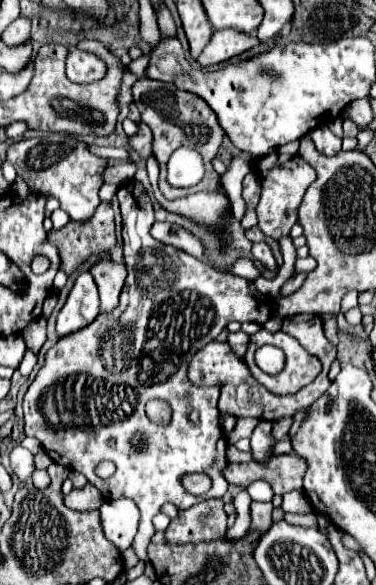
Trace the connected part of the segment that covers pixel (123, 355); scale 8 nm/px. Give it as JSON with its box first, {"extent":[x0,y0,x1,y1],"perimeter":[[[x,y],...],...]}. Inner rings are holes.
{"extent":[24,180,270,562],"perimeter":[[[130,180],[118,190],[120,210],[122,210],[122,238],[124,238],[124,260],[128,266],[126,286],[120,294],[120,306],[112,310],[112,314],[100,314],[92,326],[76,334],[68,334],[68,338],[60,338],[46,354],[46,362],[36,374],[24,396],[24,430],[26,436],[34,436],[44,446],[46,454],[56,462],[66,466],[68,470],[76,470],[94,484],[106,500],[130,498],[136,502],[140,510],[138,534],[134,538],[134,548],[140,560],[148,562],[146,546],[154,534],[152,518],[160,512],[160,506],[172,502],[178,510],[194,506],[206,498],[222,498],[228,490],[228,482],[224,478],[226,460],[226,438],[220,430],[220,412],[216,408],[220,390],[216,388],[196,388],[188,382],[188,364],[196,350],[214,340],[228,322],[256,322],[264,326],[270,316],[270,300],[256,292],[254,282],[244,278],[232,278],[212,266],[156,242],[150,236],[150,226],[156,221],[153,202],[148,198],[144,186],[138,180]],[[152,398],[162,398],[172,408],[172,422],[168,428],[156,426],[146,418],[144,406]],[[84,436],[146,436],[144,450],[134,450],[130,446],[130,438],[114,438],[116,446],[110,448],[110,438],[84,438]],[[102,460],[112,460],[116,464],[114,476],[102,480],[96,476],[96,464]],[[186,472],[204,472],[212,480],[212,488],[204,496],[190,496],[180,486],[180,476]]]}

